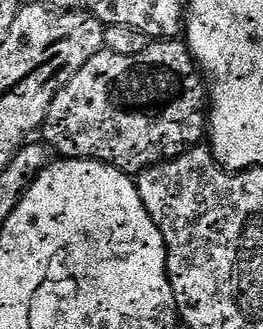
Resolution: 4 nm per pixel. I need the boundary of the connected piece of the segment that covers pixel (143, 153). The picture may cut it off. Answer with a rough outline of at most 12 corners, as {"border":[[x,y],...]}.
{"border":[[188,44],[106,47],[55,95],[44,144],[130,175],[202,144]]}

